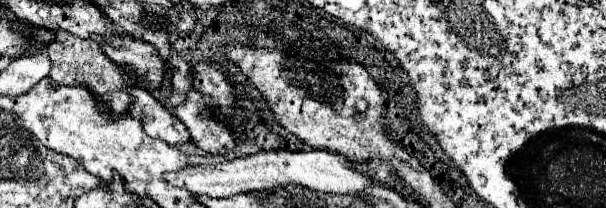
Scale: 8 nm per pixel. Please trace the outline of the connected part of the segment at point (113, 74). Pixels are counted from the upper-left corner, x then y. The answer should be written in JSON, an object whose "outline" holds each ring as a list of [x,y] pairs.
{"outline":[[[64,30],[56,32],[56,40],[48,46],[48,56],[52,60],[52,70],[48,74],[48,78],[52,78],[52,82],[60,82],[66,86],[84,86],[90,92],[94,92],[104,104],[108,104],[114,112],[118,114],[128,114],[128,106],[130,102],[134,102],[134,98],[130,94],[126,94],[126,86],[134,88],[136,82],[132,82],[132,78],[128,78],[128,70],[120,70],[120,66],[116,66],[106,54],[104,50],[100,50],[100,46],[92,40],[82,40],[74,34],[68,34]]]}

